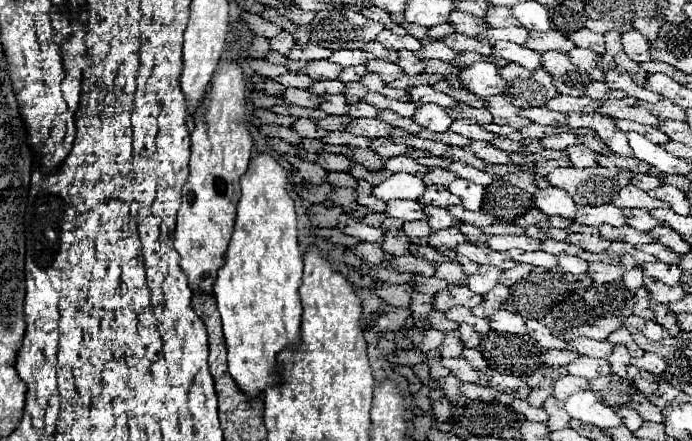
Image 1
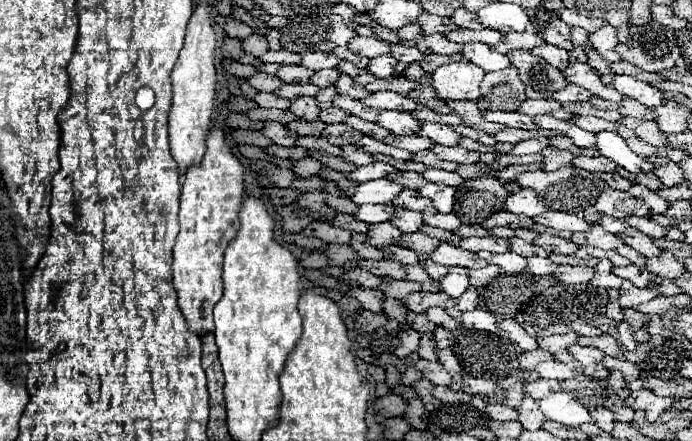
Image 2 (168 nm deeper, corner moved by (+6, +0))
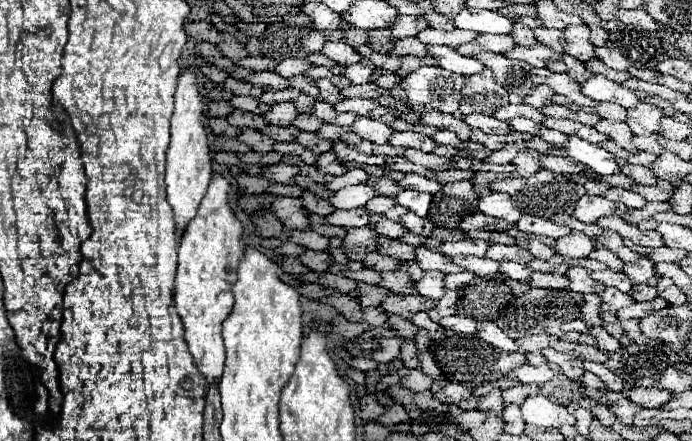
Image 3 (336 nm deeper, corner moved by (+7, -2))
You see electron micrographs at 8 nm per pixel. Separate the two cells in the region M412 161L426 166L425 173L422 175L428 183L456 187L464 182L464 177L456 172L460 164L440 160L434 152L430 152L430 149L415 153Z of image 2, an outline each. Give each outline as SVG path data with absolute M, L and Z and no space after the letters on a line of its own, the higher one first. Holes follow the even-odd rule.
M430 149L415 153L412 161L420 162L421 164L424 164L426 168L445 169L447 171L456 171L460 166L460 164L457 164L456 162L440 160L435 156L434 152L430 152Z
M426 168L425 173L422 173L422 175L428 183L437 185L456 187L464 182L464 177L459 175L458 172L445 169Z

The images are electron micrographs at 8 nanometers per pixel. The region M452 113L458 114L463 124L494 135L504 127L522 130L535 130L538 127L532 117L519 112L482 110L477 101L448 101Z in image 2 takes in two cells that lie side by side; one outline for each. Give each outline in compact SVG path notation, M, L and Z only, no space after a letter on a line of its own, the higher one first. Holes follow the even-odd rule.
M448 101L452 113L458 114L463 124L494 135L495 132L502 130L504 126L487 122L483 117L483 110L478 108L477 101Z
M483 110L484 120L502 125L507 128L516 128L522 130L535 130L538 127L533 122L532 117L523 115L519 112L503 112Z

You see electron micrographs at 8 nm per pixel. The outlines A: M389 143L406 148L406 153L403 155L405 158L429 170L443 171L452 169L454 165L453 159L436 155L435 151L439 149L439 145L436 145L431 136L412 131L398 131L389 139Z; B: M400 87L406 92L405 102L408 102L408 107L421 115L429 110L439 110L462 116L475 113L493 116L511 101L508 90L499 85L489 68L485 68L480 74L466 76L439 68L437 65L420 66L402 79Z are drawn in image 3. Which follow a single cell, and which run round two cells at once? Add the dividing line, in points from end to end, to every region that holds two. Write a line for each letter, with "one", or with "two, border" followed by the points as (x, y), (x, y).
A: two, border (406, 149), (413, 147), (421, 151), (434, 153)
B: two, border (469, 76), (461, 89), (459, 113)

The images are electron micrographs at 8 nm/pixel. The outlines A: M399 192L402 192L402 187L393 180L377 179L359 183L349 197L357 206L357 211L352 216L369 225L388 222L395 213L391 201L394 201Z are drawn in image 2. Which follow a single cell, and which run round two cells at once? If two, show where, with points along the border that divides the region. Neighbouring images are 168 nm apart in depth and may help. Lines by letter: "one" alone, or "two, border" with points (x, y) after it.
A: two, border (390, 203), (364, 203), (357, 207)

